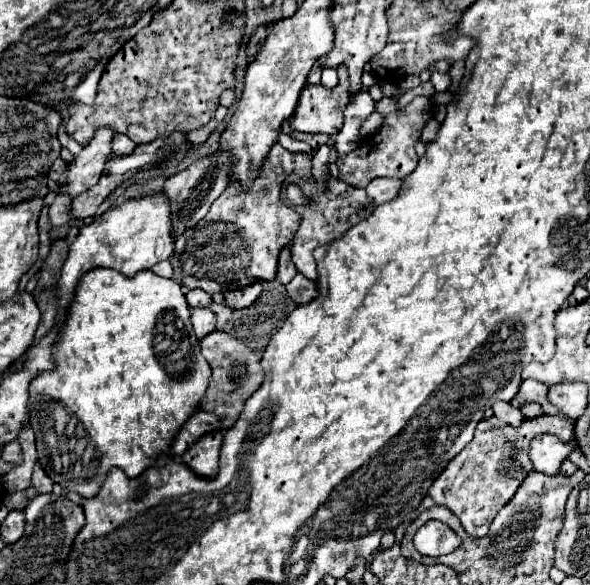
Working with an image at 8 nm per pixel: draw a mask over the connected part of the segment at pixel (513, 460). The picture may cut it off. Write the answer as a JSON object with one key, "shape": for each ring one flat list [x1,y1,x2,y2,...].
{"shape":[[545,414,533,420,525,420,519,428,511,428,495,416,481,420,475,428,475,438,471,440,471,446,467,446,467,450,463,450,459,458,453,458,447,464,447,470,443,470,443,474,435,480,435,486,431,486,427,498,423,498,419,508,443,504,461,520,463,528,469,534,487,534,489,524,493,522,497,512,513,498,519,484,533,470,529,444,539,434,555,434,569,442,573,438,573,426,569,420]]}

